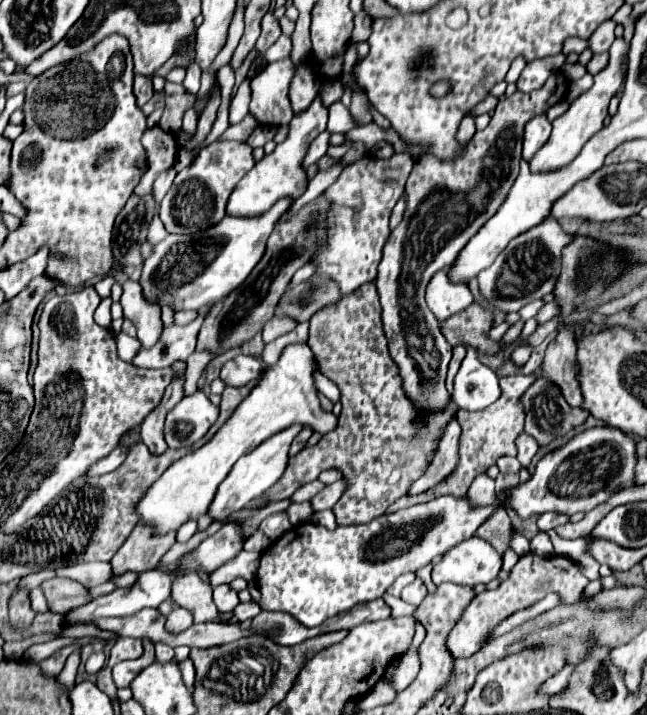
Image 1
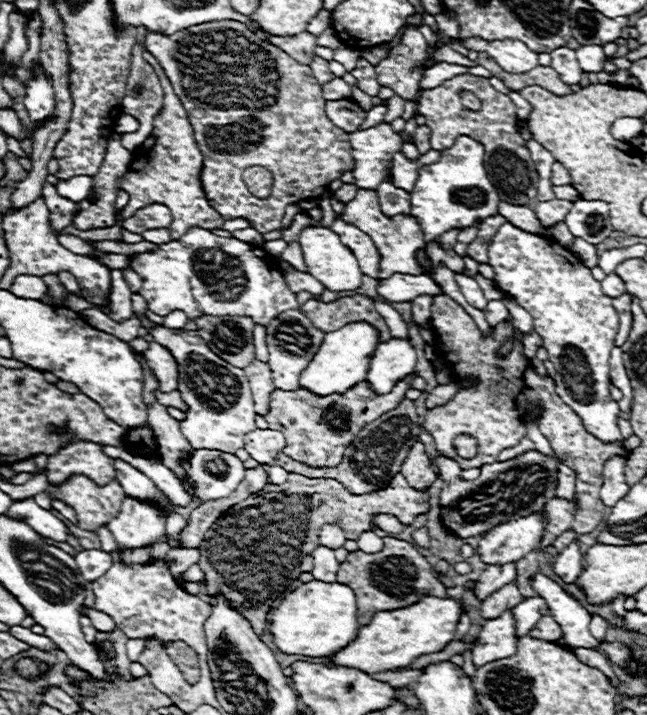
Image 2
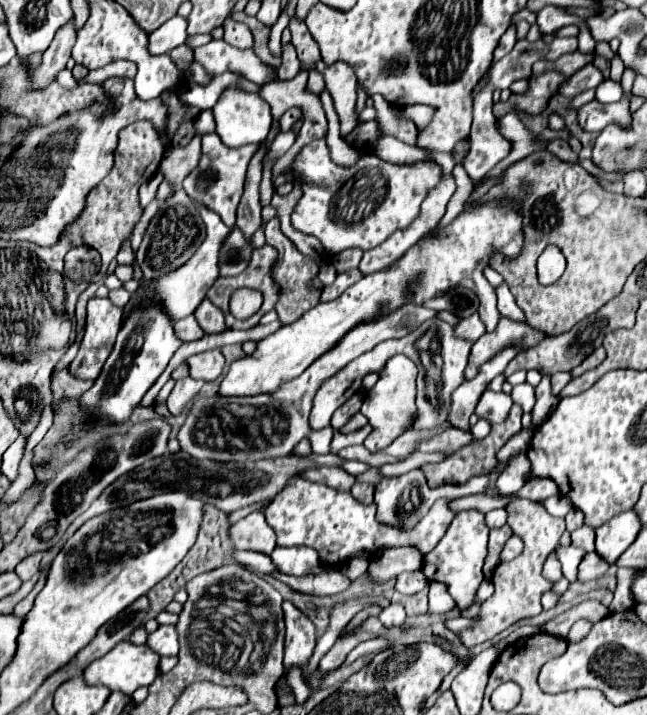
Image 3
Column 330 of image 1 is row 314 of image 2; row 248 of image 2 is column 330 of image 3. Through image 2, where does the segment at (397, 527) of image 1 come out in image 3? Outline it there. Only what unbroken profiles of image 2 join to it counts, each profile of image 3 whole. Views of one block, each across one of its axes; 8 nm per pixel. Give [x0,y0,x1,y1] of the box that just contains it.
[264,476,456,566]

